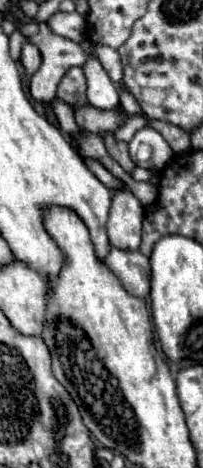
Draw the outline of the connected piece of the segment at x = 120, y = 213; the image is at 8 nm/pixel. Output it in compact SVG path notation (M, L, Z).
M128 189L114 193L108 217L108 237L116 249L136 251L140 247L142 215L144 207Z

